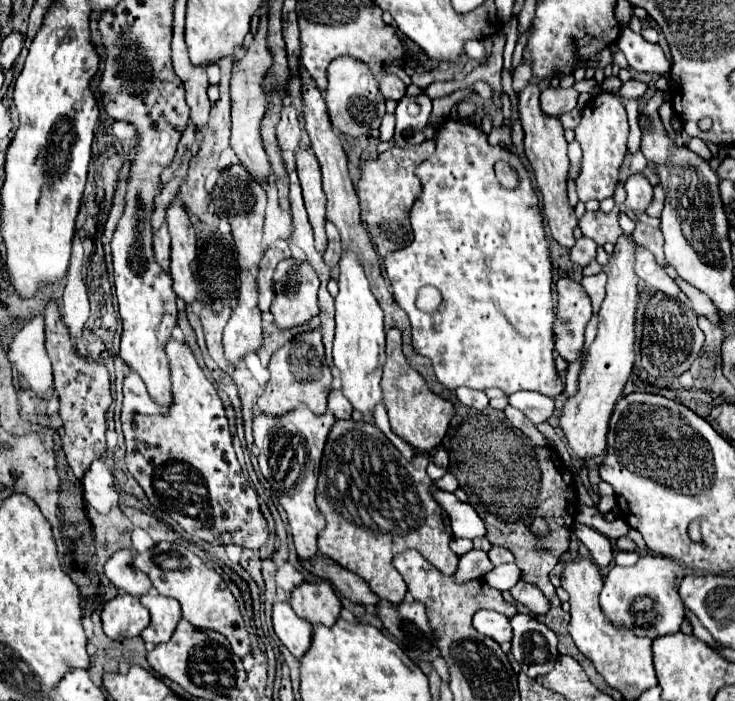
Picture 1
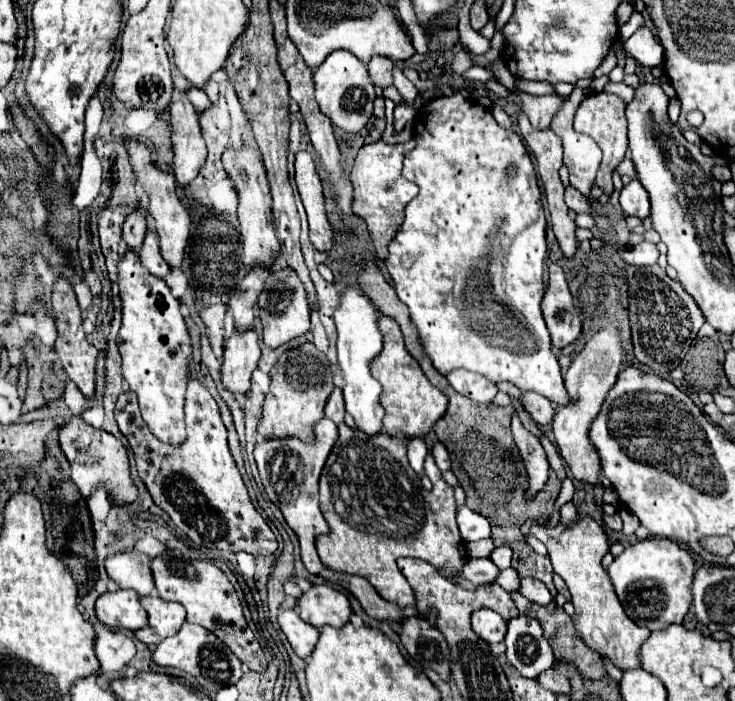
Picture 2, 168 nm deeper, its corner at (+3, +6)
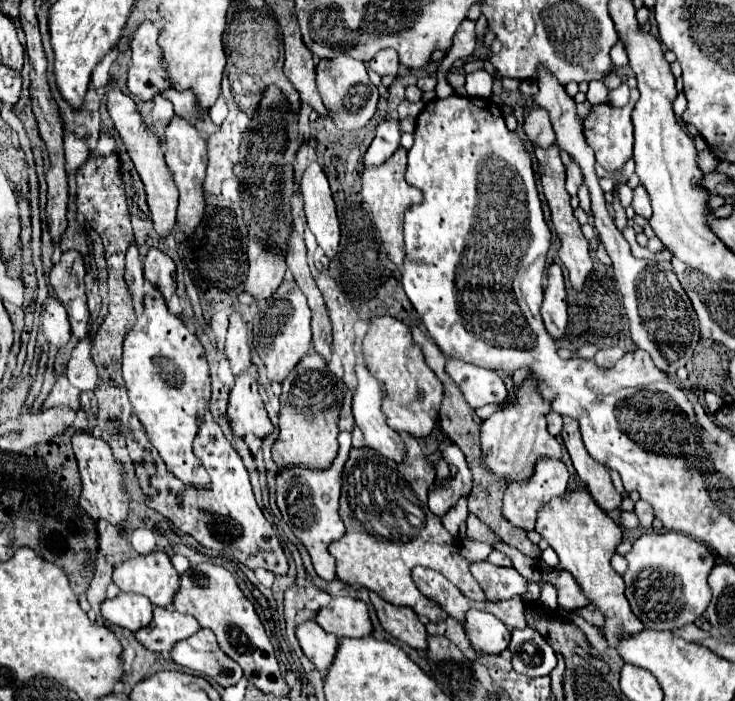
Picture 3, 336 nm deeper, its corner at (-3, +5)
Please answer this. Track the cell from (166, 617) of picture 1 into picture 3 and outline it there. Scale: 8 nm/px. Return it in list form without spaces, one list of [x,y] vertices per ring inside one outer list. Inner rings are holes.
[[[154,607],[154,619],[148,627],[136,631],[136,639],[150,651],[164,653],[176,641],[194,635],[200,629],[198,621],[188,613],[178,613],[172,607]]]

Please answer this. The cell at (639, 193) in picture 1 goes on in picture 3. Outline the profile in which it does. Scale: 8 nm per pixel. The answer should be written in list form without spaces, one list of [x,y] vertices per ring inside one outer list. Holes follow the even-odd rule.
[[[638,185],[638,187],[634,189],[634,201],[632,201],[632,209],[634,209],[638,215],[646,217],[646,219],[650,219],[650,215],[652,215],[650,197],[648,197],[648,193],[646,193],[646,189],[644,189],[642,185]]]

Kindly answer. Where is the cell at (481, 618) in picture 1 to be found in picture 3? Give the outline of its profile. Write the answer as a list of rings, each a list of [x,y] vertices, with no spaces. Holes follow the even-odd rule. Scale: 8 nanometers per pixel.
[[[468,611],[464,627],[470,643],[484,653],[500,653],[510,643],[510,629],[486,611]]]

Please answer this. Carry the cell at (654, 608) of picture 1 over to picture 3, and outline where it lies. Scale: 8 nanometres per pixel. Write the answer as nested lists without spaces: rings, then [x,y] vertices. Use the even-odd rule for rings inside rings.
[[[672,531],[644,533],[634,541],[626,561],[626,599],[634,615],[648,629],[678,629],[692,623],[706,611],[712,595],[706,579],[714,567],[714,553],[706,545]]]

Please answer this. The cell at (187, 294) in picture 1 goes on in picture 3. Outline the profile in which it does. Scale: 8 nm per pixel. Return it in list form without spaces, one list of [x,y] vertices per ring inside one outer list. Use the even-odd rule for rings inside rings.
[[[110,87],[106,91],[106,99],[108,99],[108,113],[114,121],[114,127],[118,131],[118,135],[122,137],[126,151],[130,155],[130,159],[134,161],[134,167],[146,187],[146,195],[148,195],[148,207],[152,213],[152,221],[154,221],[154,229],[164,235],[174,231],[176,227],[176,207],[178,207],[178,187],[174,185],[174,179],[170,175],[170,169],[164,161],[164,153],[160,147],[160,139],[142,123],[140,113],[136,111],[136,103],[126,97],[124,93],[120,93],[116,87]]]

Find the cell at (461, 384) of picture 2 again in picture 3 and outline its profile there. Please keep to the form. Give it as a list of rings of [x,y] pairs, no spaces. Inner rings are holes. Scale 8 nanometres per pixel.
[[[448,359],[446,371],[464,393],[468,405],[474,409],[488,403],[504,403],[508,399],[502,375],[496,371],[488,371],[470,363],[460,363],[456,359]]]

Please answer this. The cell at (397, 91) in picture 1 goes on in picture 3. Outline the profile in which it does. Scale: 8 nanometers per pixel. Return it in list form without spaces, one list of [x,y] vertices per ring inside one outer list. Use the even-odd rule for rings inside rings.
[[[384,49],[380,51],[372,61],[370,61],[370,69],[376,71],[380,77],[384,75],[396,75],[398,73],[398,55],[392,49]]]

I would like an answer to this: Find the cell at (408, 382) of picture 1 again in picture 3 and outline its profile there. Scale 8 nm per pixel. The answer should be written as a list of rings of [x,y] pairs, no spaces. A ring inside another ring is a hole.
[[[388,315],[374,317],[364,337],[362,349],[364,349],[366,367],[386,391],[382,411],[386,413],[388,425],[398,433],[408,433],[412,437],[428,437],[438,421],[444,389],[440,379],[426,365],[420,347],[412,343],[412,335],[408,327],[402,321]]]

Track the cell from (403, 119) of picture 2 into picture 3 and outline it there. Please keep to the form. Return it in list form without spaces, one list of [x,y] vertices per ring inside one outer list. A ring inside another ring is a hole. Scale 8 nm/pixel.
[[[386,119],[378,125],[376,129],[376,137],[372,141],[372,145],[366,151],[364,157],[364,165],[380,165],[386,159],[390,159],[394,155],[394,151],[400,147],[400,137],[402,137],[402,129],[400,129],[400,121],[398,119]]]

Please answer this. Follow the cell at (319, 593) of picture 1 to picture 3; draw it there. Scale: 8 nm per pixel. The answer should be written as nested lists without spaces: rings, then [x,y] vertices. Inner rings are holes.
[[[332,597],[330,605],[316,613],[316,623],[336,637],[366,637],[372,631],[364,601],[350,597]]]

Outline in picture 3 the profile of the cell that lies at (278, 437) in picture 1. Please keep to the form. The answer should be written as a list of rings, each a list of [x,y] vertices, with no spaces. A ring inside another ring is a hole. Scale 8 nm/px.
[[[340,431],[338,435],[340,451],[328,469],[310,469],[302,465],[284,467],[276,475],[276,505],[282,513],[282,519],[290,525],[292,533],[304,543],[312,557],[312,565],[316,573],[324,581],[336,579],[336,565],[332,555],[328,553],[328,543],[340,539],[344,535],[344,523],[338,515],[338,499],[340,499],[340,467],[344,459],[348,459],[348,451],[352,447],[350,433]]]

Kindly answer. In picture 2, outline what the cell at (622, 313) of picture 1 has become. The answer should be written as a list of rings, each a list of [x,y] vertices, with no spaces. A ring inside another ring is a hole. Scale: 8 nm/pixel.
[[[602,330],[602,332],[594,334],[592,340],[586,342],[586,346],[574,358],[574,362],[572,362],[572,366],[566,372],[566,378],[564,378],[566,390],[570,392],[570,396],[576,396],[578,400],[574,404],[556,408],[554,422],[552,422],[552,432],[556,436],[560,456],[570,466],[572,476],[576,480],[584,482],[584,484],[596,484],[598,482],[600,458],[598,458],[598,452],[594,450],[594,446],[590,444],[588,428],[590,428],[592,420],[596,418],[596,414],[600,412],[602,400],[606,398],[610,386],[614,386],[616,376],[620,372],[620,366],[622,366],[622,346],[620,346],[618,334],[612,332],[612,330]]]

